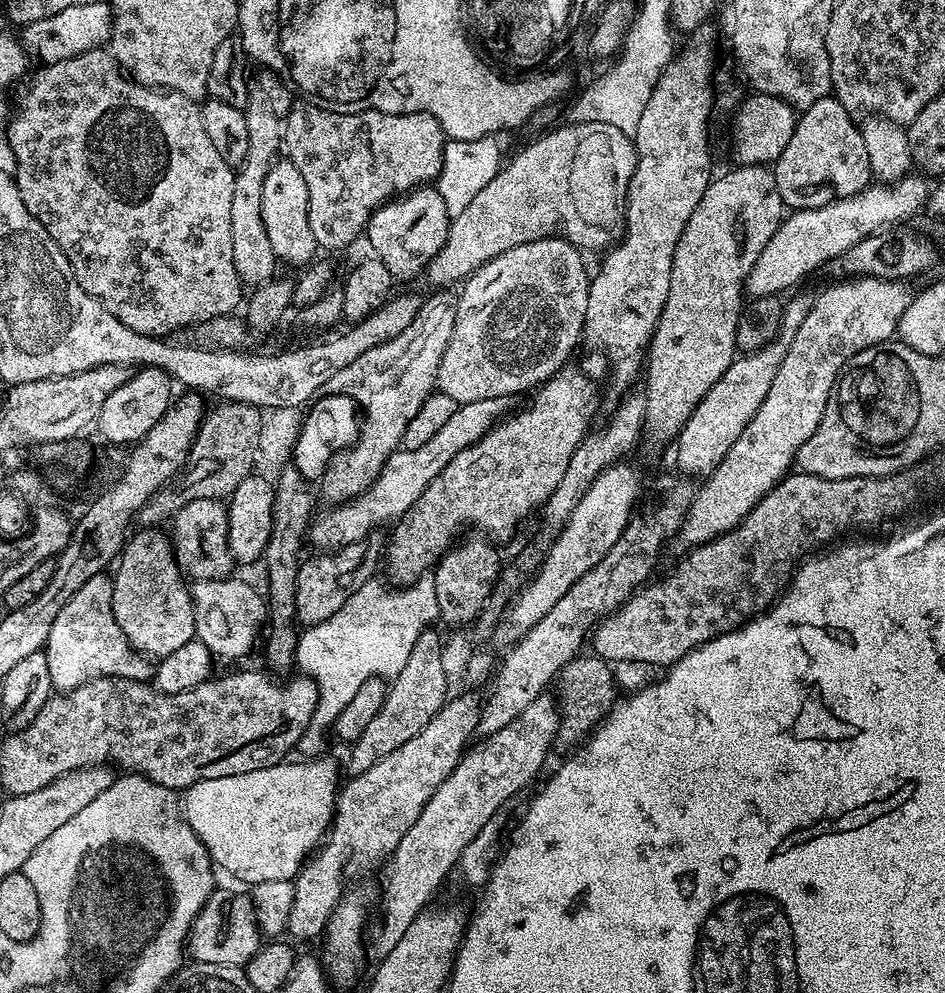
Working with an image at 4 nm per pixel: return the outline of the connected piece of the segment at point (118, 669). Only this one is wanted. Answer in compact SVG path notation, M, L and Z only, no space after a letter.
M105 573L95 575L62 606L61 613L54 618L44 653L55 691L72 691L94 677L122 677L145 682L153 677L153 665L139 653L130 652L128 641L115 622L111 607L112 592L111 579Z

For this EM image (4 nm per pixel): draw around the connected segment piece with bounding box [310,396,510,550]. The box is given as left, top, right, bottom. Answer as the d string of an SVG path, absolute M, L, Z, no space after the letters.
M509 397L482 398L478 402L461 404L450 422L426 442L418 450L404 448L393 452L378 474L378 478L360 496L343 504L329 507L325 516L317 515L310 528L310 544L316 550L335 550L348 544L367 541L375 524L391 525L400 517L405 516L414 506L414 502L426 491L428 484L445 466L462 450L466 450L474 442L478 442L487 432L496 427L497 423L509 415Z

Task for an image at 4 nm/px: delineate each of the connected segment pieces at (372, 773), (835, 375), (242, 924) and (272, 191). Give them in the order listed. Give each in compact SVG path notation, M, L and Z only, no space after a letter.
M455 696L445 703L442 710L438 710L438 714L434 714L434 718L430 718L430 722L426 722L426 726L422 726L422 730L418 730L418 734L414 734L414 738L410 738L410 742L398 746L398 750L393 750L391 754L386 754L382 762L374 762L370 770L352 776L349 784L339 789L336 813L332 816L332 827L329 828L326 839L311 857L305 860L300 872L292 880L294 898L286 931L289 937L292 935L300 940L312 940L316 936L317 939L328 925L333 910L345 899L347 892L344 891L347 890L348 883L358 879L363 872L370 871L380 859L383 861L391 857L398 842L402 842L402 834L406 834L406 830L410 830L410 826L418 822L418 814L422 814L426 802L434 798L434 790L438 790L438 786L442 786L442 782L450 778L470 741L477 735L476 727L480 721L482 707L481 697Z
M873 276L863 278L848 278L843 282L834 282L819 297L813 299L810 314L798 326L798 334L794 334L794 342L790 342L790 350L786 350L786 358L782 358L782 366L778 366L778 374L774 374L774 382L770 382L770 394L758 406L758 414L738 434L738 442L730 446L726 458L703 481L704 485L696 488L696 496L684 523L680 525L678 540L685 544L685 549L699 548L716 540L722 534L734 530L754 510L754 506L771 488L789 475L798 450L806 438L818 430L818 422L822 422L822 414L826 410L826 402L830 398L836 381L844 370L850 358L863 348L882 344L885 340L893 339L900 327L902 314L906 314L906 306L910 306L914 292L908 289L907 283L898 280L879 280Z
M220 890L213 891L208 901L204 903L186 940L187 951L192 951L191 959L197 964L244 966L255 955L261 944L251 899L247 895L232 896L224 908L224 896Z
M287 158L277 159L270 166L270 174L266 174L266 183L262 185L262 226L266 226L270 246L281 265L293 264L296 270L300 270L317 259L318 249L314 242L314 233L310 231L310 194L306 190L302 174L298 174L298 166L294 166L294 162Z

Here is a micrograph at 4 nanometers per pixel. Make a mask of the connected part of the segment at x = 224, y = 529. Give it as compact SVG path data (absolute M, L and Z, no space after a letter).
M198 498L198 502L186 502L170 521L170 539L176 565L185 577L198 580L227 580L233 575L234 561L228 549L228 509L224 500Z

